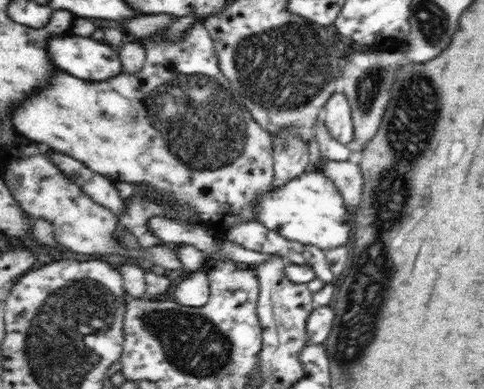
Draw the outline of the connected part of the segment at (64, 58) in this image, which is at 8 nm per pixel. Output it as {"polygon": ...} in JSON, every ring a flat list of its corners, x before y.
{"polygon":[[50,36,47,39,48,58,58,69,88,81,106,81,121,73,117,49,94,38]]}

